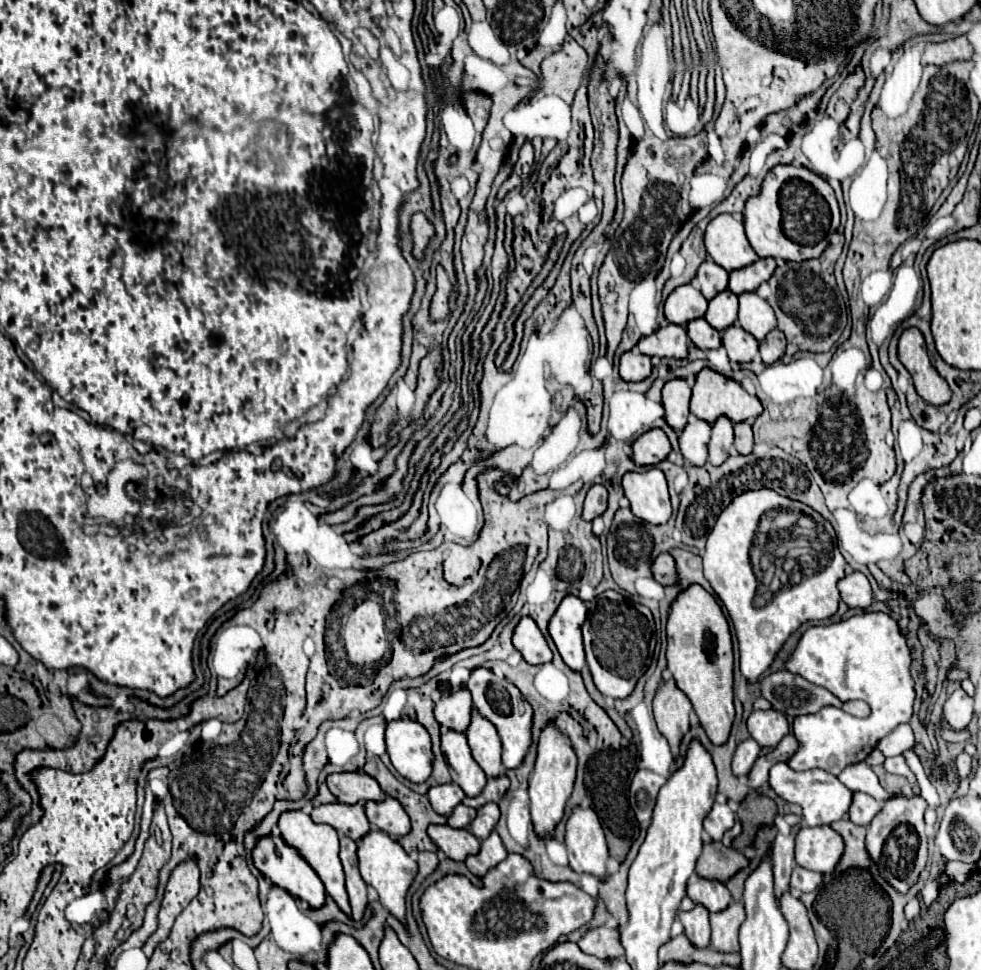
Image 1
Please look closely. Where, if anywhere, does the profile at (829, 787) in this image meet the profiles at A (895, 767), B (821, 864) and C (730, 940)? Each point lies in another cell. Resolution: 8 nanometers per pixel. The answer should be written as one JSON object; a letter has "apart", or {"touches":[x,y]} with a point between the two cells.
{"A":"apart","B":{"touches":[816,825]},"C":"apart"}

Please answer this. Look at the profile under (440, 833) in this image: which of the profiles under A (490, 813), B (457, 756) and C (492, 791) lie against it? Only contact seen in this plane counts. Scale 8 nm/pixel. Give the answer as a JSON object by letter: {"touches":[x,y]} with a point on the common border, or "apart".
{"A":{"touches":[473,835]},"B":"apart","C":"apart"}

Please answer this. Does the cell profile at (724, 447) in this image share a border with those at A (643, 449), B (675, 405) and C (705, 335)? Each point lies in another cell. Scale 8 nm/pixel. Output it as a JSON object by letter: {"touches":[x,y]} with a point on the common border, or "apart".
{"A":"apart","B":"apart","C":"apart"}

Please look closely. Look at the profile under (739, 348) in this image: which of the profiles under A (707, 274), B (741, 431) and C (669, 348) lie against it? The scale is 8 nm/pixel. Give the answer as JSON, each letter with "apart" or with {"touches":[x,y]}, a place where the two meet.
{"A":"apart","B":"apart","C":"apart"}

